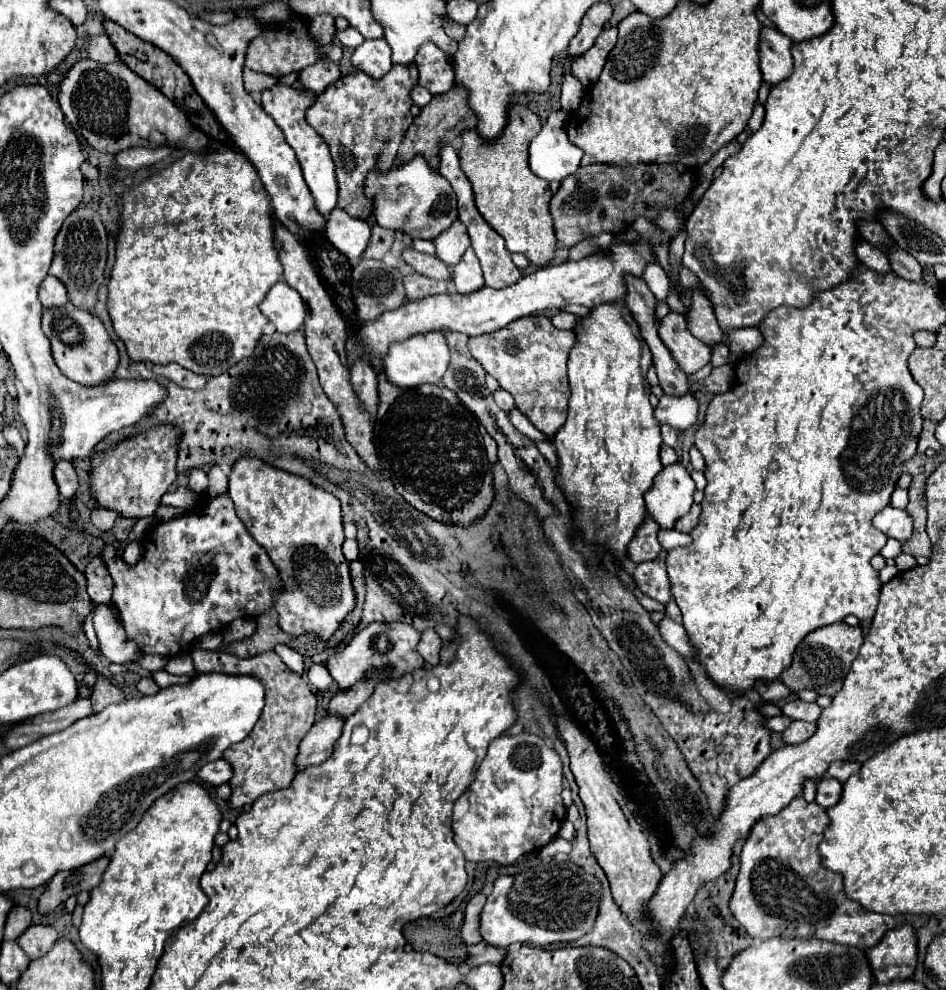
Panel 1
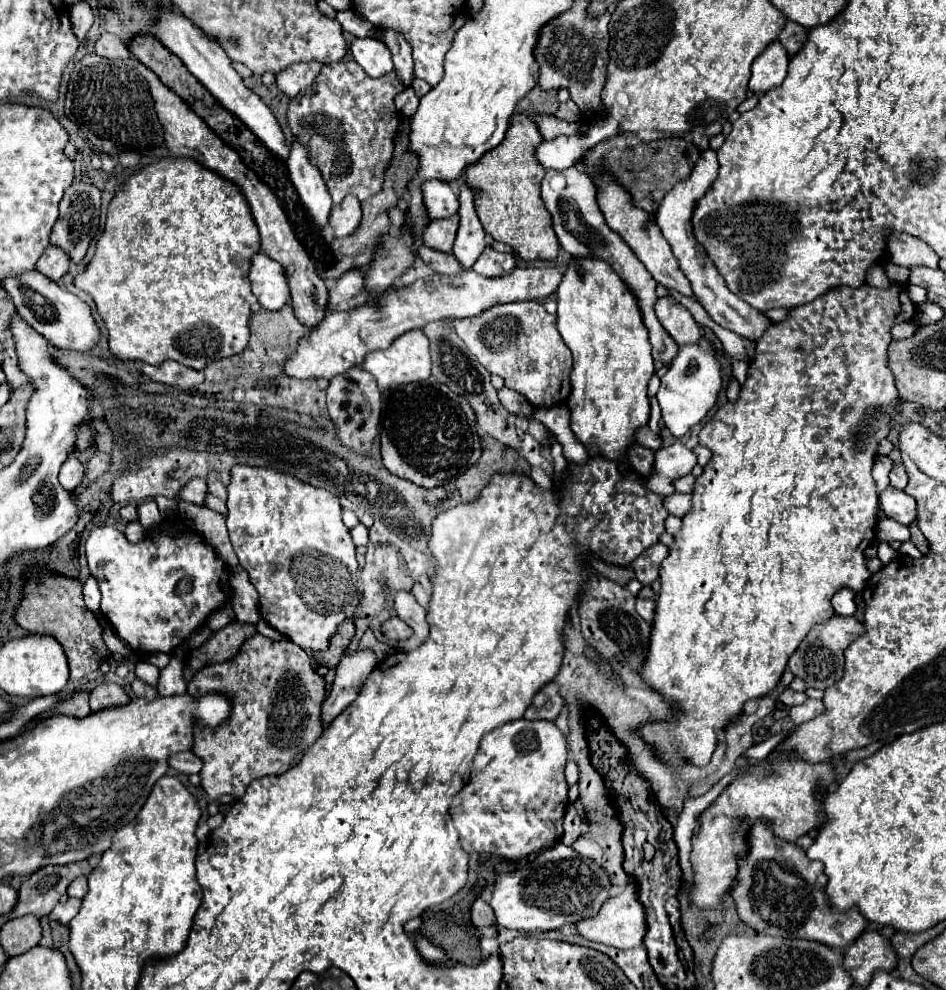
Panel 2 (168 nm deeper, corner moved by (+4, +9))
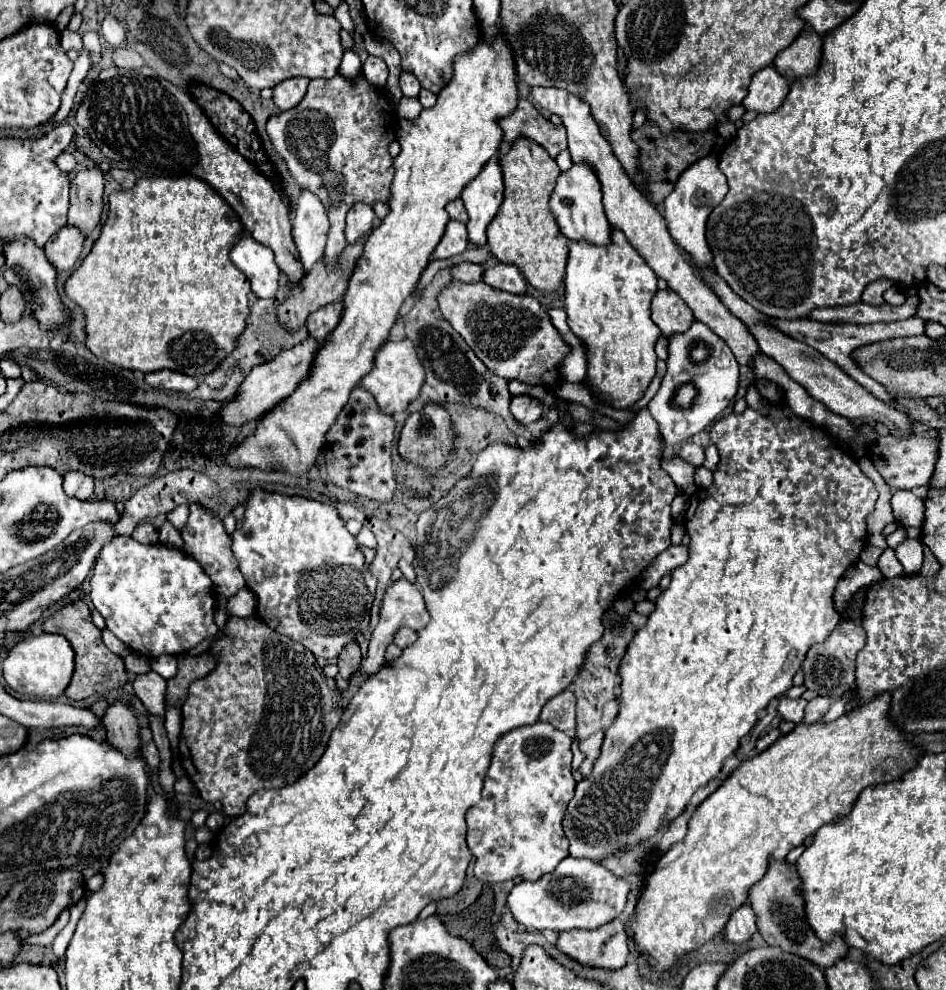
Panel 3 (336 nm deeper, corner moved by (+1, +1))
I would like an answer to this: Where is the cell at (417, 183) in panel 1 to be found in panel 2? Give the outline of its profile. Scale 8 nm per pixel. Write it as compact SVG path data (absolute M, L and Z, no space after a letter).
M425 181L423 183L423 197L425 197L425 207L431 219L439 217L451 217L459 209L457 195L453 193L451 185L445 181Z

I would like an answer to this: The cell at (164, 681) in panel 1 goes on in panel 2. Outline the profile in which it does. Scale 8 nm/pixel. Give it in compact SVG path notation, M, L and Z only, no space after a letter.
M173 651L171 663L165 669L161 669L157 685L161 697L173 697L185 693L187 683L183 681L183 661L185 661L185 651Z

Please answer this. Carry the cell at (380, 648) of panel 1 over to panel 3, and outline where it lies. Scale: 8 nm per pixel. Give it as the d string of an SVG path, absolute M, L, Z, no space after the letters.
M400 629L398 633L396 633L396 637L394 637L394 643L398 645L398 647L408 647L408 645L412 645L416 641L416 631L412 631L412 629Z

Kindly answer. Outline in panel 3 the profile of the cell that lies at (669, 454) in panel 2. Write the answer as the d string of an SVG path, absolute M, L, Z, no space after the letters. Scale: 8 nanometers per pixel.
M688 441L688 443L684 443L684 445L680 447L678 457L698 469L698 467L702 467L702 463L704 463L704 449L698 447L698 445L694 445L692 441Z

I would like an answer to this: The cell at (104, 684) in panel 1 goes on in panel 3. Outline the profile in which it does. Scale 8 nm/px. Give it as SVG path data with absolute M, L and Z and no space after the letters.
M114 701L108 705L108 709L102 715L102 723L106 729L106 739L110 745L132 757L140 749L140 737L138 737L138 719L134 713L120 701Z

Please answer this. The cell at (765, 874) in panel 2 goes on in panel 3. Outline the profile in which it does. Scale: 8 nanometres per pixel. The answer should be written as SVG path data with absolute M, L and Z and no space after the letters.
M770 861L762 881L750 887L748 905L754 909L756 921L758 921L758 933L764 937L768 945L776 945L782 951L800 955L824 969L848 955L848 945L846 941L842 941L842 937L834 937L834 941L830 941L830 947L826 947L828 943L818 941L814 929L810 929L806 921L806 909L804 909L804 897L802 897L802 879L798 877L796 865L786 865L786 861L782 863Z

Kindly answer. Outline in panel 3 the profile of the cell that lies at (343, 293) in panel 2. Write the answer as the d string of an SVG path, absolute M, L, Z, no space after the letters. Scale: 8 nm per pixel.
M338 299L338 301L332 301L330 305L324 305L322 309L310 313L308 317L308 331L310 335L314 335L316 339L326 339L330 335L330 331L334 331L340 323L340 317L344 313L344 303Z

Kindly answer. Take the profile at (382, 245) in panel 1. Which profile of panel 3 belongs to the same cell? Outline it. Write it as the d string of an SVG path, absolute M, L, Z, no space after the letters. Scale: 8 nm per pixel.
M364 237L358 239L354 245L346 245L346 249L336 257L334 263L326 263L324 257L320 257L316 263L314 263L314 269L310 269L310 273L300 281L298 287L292 289L292 299L286 299L284 305L280 305L278 309L278 317L286 323L286 325L300 325L308 319L310 313L314 313L314 309L320 309L336 299L342 299L342 295L346 293L348 289L348 279L352 277L356 265L358 265L358 259L362 255L362 249L364 249Z

